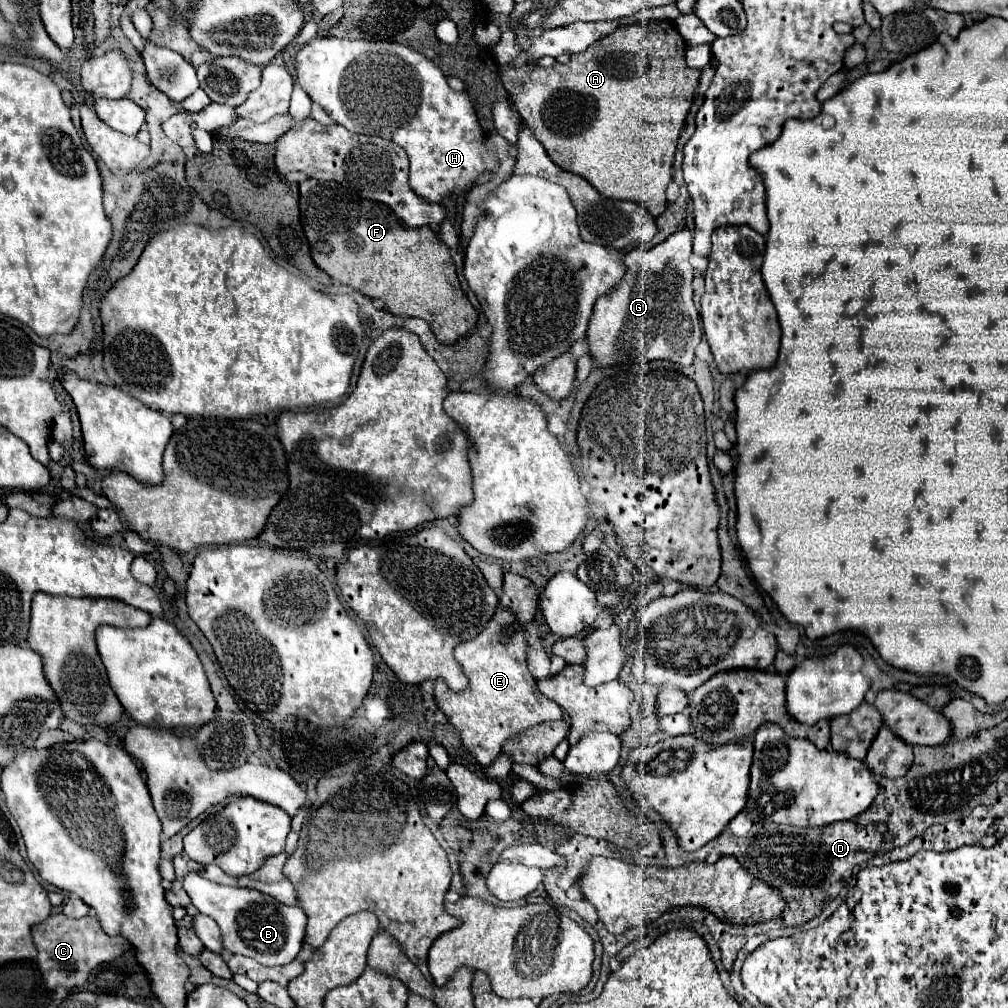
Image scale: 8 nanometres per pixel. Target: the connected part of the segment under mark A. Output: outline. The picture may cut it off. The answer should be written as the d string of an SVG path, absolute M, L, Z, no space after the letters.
M645 21L617 27L617 31L599 39L583 53L571 55L567 65L555 65L553 69L499 65L499 75L523 123L529 129L533 127L535 139L545 147L551 161L565 171L581 175L603 195L637 201L657 217L667 207L665 189L671 181L677 139L701 75L699 69L687 67L683 59L685 49L687 43L673 21Z

